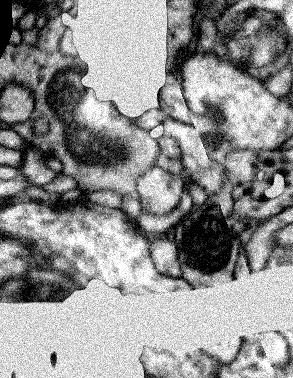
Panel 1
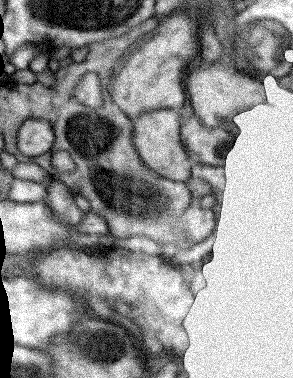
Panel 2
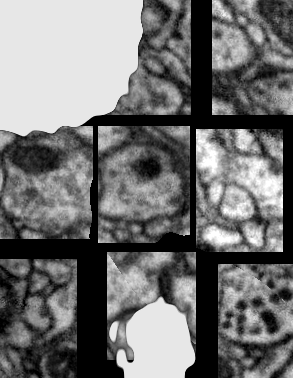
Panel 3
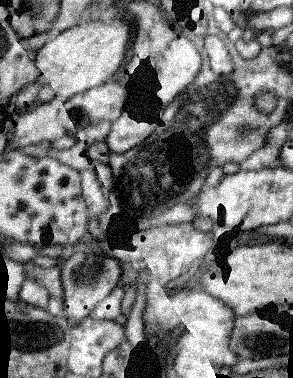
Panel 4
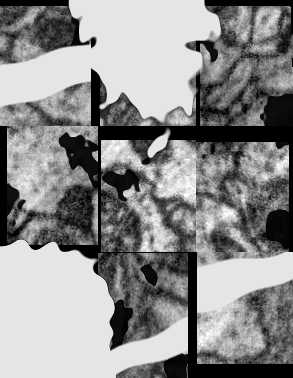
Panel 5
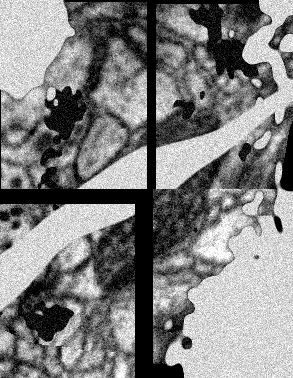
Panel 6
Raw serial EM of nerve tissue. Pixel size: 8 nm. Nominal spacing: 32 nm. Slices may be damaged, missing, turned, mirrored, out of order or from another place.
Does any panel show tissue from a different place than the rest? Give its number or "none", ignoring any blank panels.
5

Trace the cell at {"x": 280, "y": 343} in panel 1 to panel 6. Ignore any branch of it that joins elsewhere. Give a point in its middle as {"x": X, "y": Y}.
{"x": 28, "y": 351}

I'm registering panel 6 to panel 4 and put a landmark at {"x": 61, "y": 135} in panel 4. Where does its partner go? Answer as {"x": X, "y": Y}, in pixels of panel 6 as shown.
{"x": 7, "y": 131}

